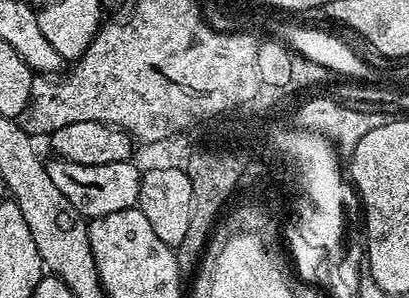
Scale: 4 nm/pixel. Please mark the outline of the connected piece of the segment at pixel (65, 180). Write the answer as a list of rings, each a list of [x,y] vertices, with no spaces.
[[[54,158],[47,163],[46,169],[60,194],[64,194],[84,218],[116,214],[116,210],[128,210],[138,203],[142,172],[130,160],[108,162],[104,166],[84,166],[80,162]]]

